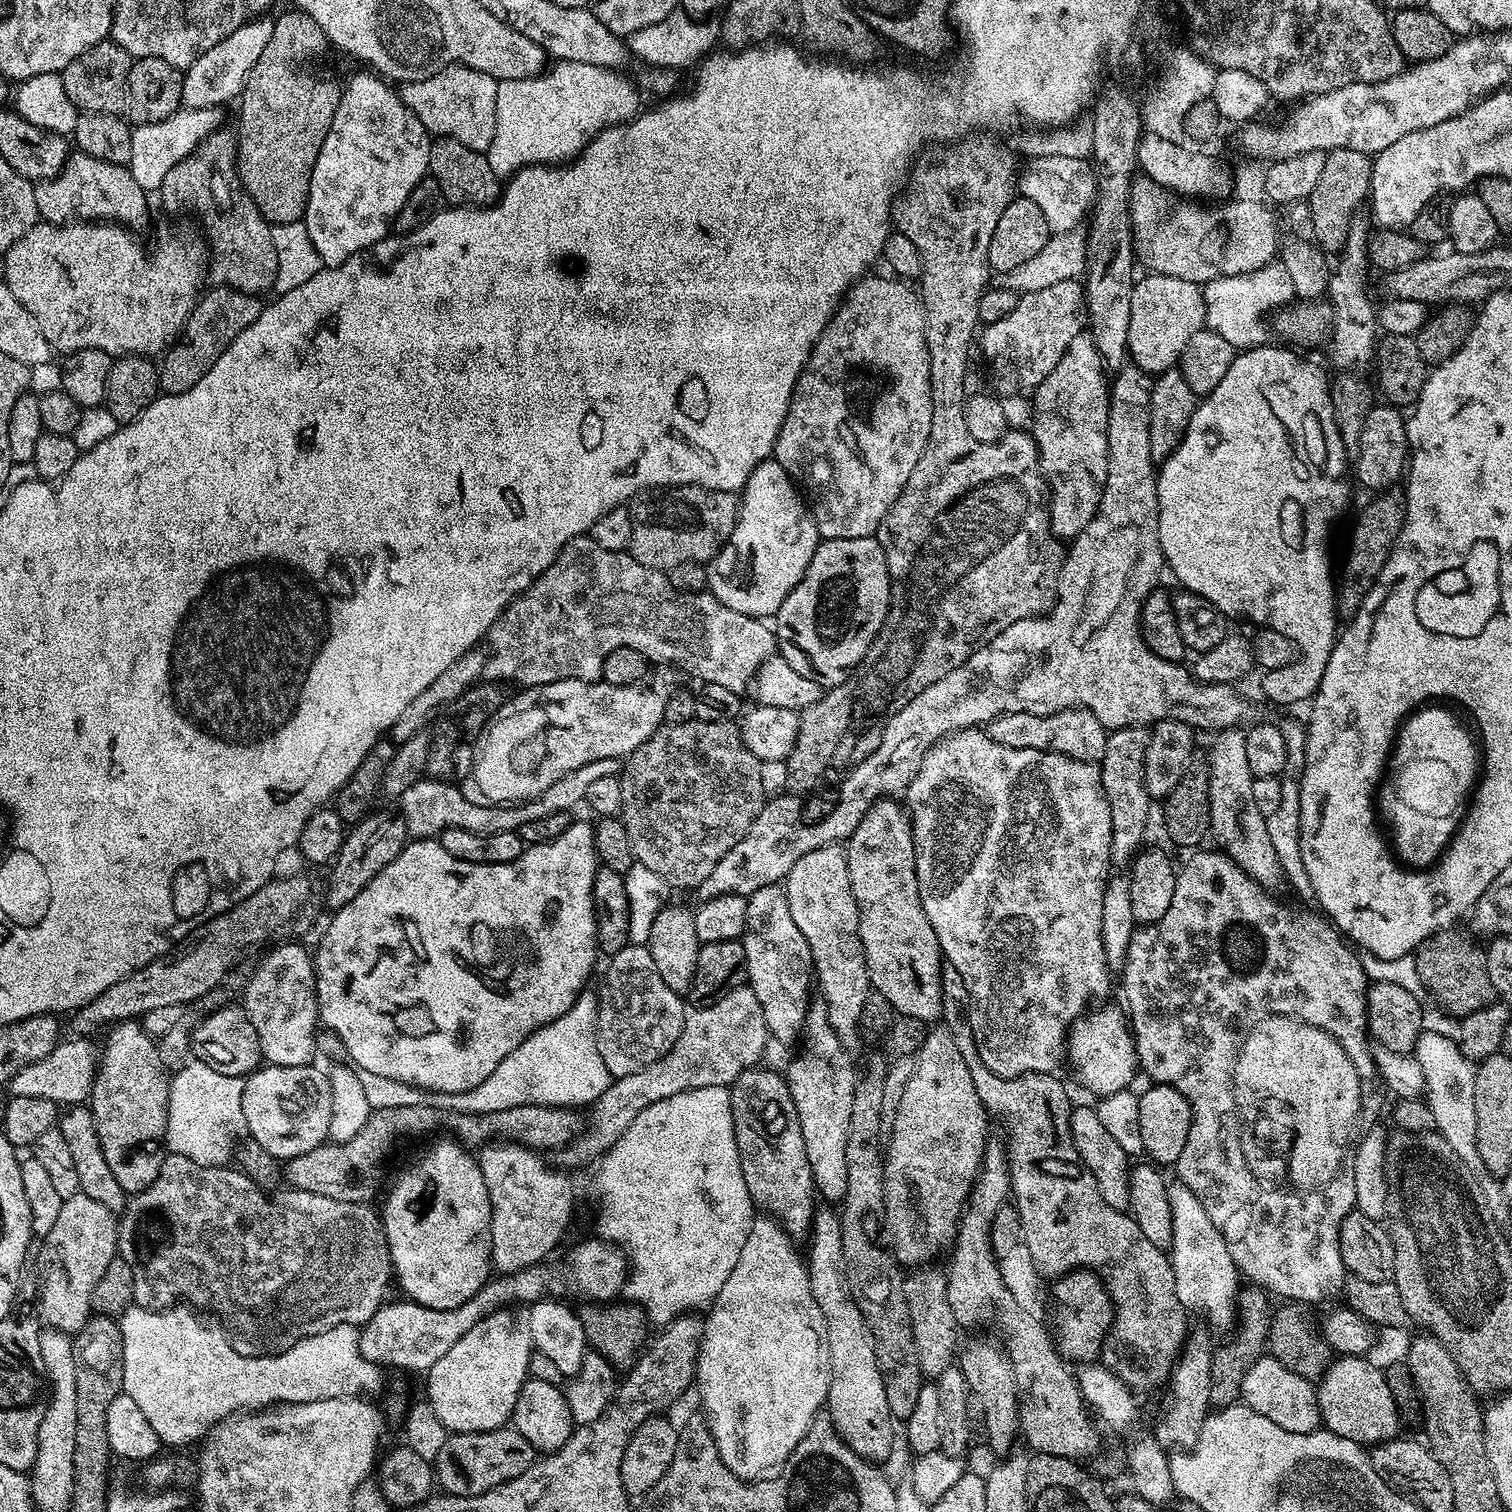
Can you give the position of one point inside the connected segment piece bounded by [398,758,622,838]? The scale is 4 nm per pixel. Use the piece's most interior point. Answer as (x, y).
(430, 807)

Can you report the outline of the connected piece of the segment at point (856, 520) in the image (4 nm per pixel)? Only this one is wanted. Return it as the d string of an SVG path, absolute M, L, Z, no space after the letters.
M865 275L848 289L844 299L840 302L840 307L833 314L831 322L818 338L816 345L812 347L810 358L792 391L790 406L786 410L786 418L778 432L774 449L774 459L785 468L792 480L806 493L810 501L811 519L817 524L820 536L826 540L876 536L884 523L884 515L890 510L890 506L894 506L906 482L910 482L910 474L914 474L914 466L918 466L918 458L922 458L922 450L930 438L930 422L932 421L930 354L926 342L924 301L920 299L917 289L911 283L893 278L891 275L888 275L889 277L872 275Z

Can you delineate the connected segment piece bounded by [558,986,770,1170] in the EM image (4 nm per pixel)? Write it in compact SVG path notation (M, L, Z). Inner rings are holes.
M735 988L710 1006L693 1007L684 1017L678 1042L668 1053L650 1062L650 1066L634 1070L634 1074L615 1077L608 1089L592 1101L592 1125L589 1128L587 1125L575 1142L559 1149L559 1163L565 1169L573 1170L591 1160L592 1163L599 1161L616 1145L618 1138L622 1138L630 1122L634 1122L634 1118L638 1118L638 1114L654 1102L686 1090L698 1090L702 1086L728 1088L747 1068L757 1067L761 1063L760 1055L767 1044L770 1044L770 1033L766 1018L752 988Z

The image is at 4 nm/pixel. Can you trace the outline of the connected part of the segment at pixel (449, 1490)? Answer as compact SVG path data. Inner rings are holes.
M511 1426L495 1428L489 1432L454 1432L448 1434L442 1445L442 1450L434 1461L434 1480L440 1484L445 1493L450 1496L477 1496L486 1494L486 1490L494 1490L494 1486L502 1486L510 1478L518 1478L522 1470L526 1470L538 1458L536 1448L518 1430Z

